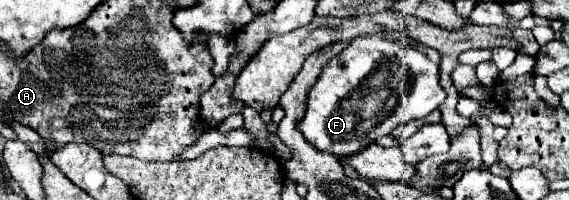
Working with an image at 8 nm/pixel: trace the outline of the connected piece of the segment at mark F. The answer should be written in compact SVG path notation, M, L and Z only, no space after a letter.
M400 33L358 37L342 53L338 53L332 61L326 63L320 77L308 91L306 113L298 125L298 129L302 131L302 135L306 137L306 141L312 147L316 147L320 151L328 151L336 157L352 155L352 153L358 153L360 149L368 147L378 137L388 135L394 127L408 123L412 119L422 119L444 103L446 93L438 83L440 81L438 69L436 67L424 69L426 57L416 53L414 49L402 49L398 45L400 39L402 39Z

